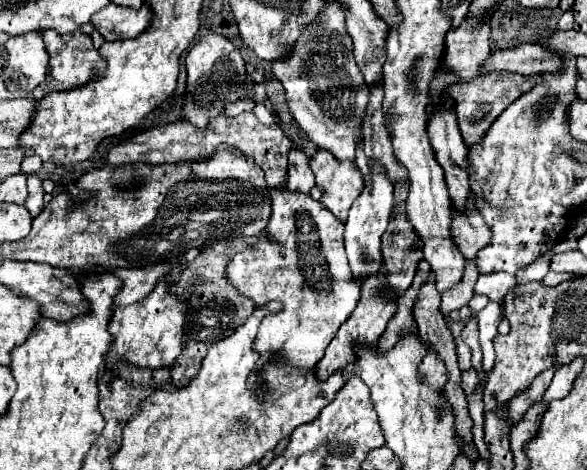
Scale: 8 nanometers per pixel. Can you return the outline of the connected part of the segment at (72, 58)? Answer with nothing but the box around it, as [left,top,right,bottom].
[35,32,107,100]

